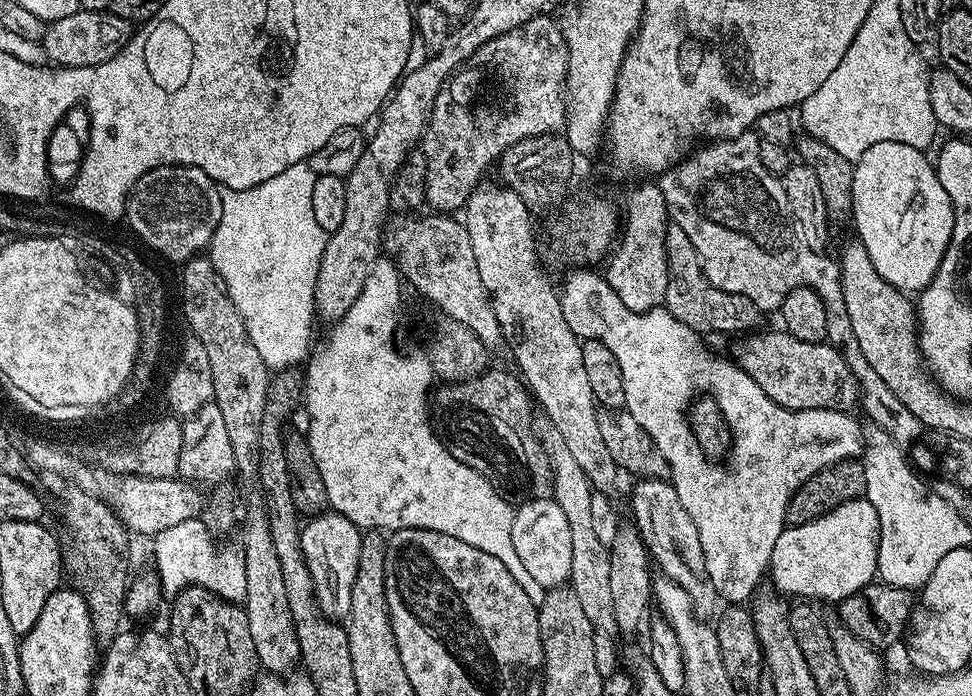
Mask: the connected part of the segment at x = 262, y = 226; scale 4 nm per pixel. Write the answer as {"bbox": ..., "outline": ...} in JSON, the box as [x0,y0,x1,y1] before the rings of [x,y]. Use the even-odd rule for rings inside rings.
{"bbox":[210,162,329,372],"outline":[[[305,162],[282,170],[282,174],[274,174],[270,182],[262,182],[250,190],[220,188],[222,218],[210,245],[210,259],[226,282],[227,292],[239,310],[250,342],[253,342],[264,364],[274,372],[297,367],[296,364],[301,365],[310,354],[308,346],[312,334],[310,326],[316,318],[318,270],[329,238],[329,233],[314,222],[314,205],[310,203],[310,197],[314,194],[316,177]]]}

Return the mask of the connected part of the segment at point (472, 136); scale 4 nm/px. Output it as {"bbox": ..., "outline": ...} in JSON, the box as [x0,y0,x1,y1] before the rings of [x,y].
{"bbox":[422,14,568,214],"outline":[[[541,14],[522,27],[510,30],[483,44],[461,68],[448,77],[432,107],[422,137],[426,162],[426,204],[440,214],[456,214],[468,203],[470,194],[485,179],[484,171],[499,161],[500,155],[514,142],[531,136],[556,134],[568,119],[568,43],[564,28]]]}

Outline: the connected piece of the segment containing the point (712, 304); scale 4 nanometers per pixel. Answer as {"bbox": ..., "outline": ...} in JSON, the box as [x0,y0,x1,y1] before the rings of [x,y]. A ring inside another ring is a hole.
{"bbox":[663,223,762,334],"outline":[[[669,223],[666,230],[666,258],[668,259],[668,285],[663,307],[668,309],[675,320],[701,334],[707,332],[744,334],[755,329],[752,327],[759,322],[762,316],[761,309],[756,308],[748,298],[713,288],[707,280],[703,279],[696,269],[698,261],[694,246],[690,246],[690,238],[686,238],[682,226],[674,223]]]}

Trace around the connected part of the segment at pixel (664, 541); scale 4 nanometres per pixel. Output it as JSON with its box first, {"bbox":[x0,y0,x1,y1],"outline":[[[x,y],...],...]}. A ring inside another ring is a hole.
{"bbox":[632,478,710,602],"outline":[[[640,478],[632,488],[632,516],[634,527],[639,532],[647,554],[660,567],[659,571],[673,580],[682,590],[700,602],[710,596],[706,574],[706,562],[702,558],[702,542],[698,542],[698,530],[690,522],[690,514],[682,510],[675,487],[664,478]]]}

